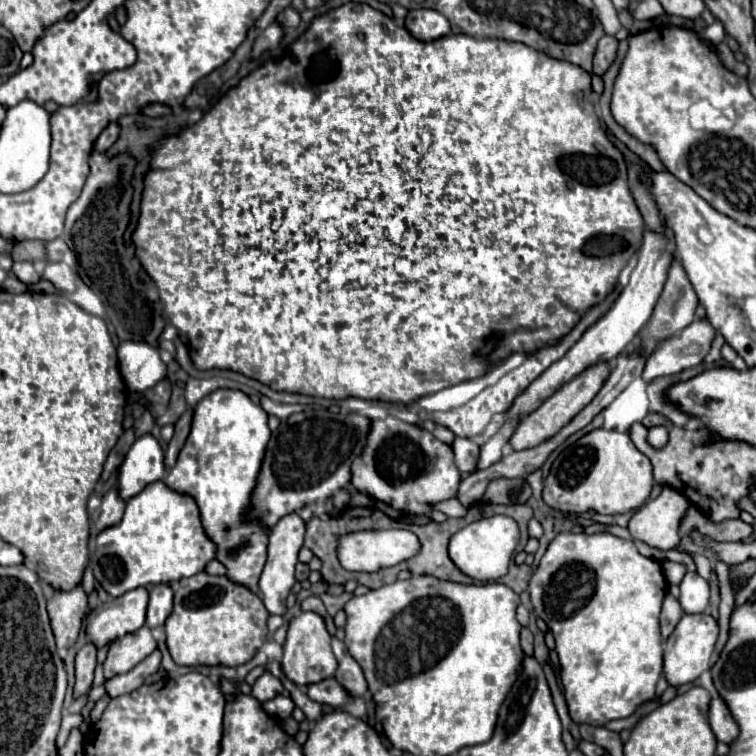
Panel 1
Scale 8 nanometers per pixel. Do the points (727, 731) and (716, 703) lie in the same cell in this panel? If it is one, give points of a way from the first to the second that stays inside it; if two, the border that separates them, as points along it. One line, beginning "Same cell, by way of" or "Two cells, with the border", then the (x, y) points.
Same cell, by way of (718, 718)

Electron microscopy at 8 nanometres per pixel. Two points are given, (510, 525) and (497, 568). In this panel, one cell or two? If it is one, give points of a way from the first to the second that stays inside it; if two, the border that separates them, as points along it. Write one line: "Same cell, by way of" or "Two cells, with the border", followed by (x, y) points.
Same cell, by way of (508, 535)

